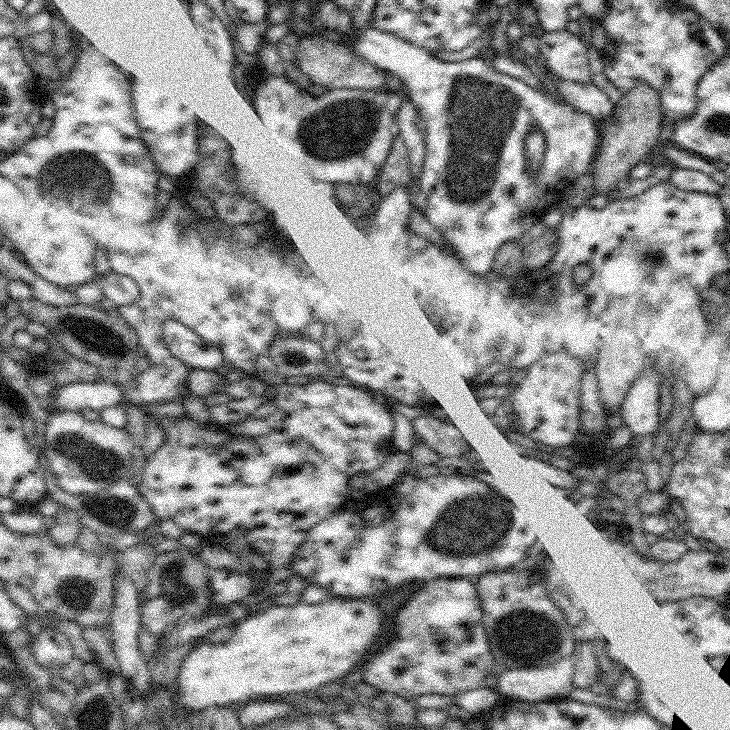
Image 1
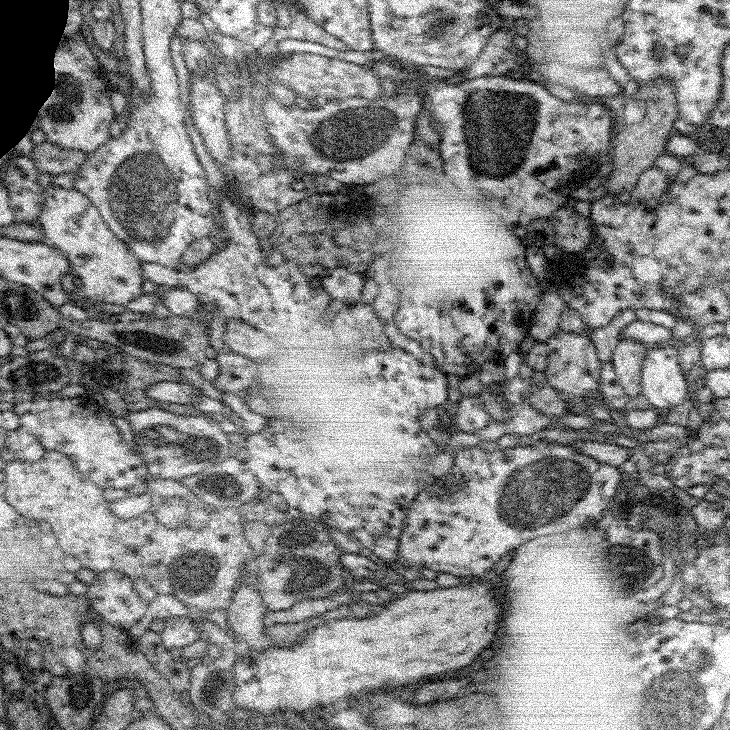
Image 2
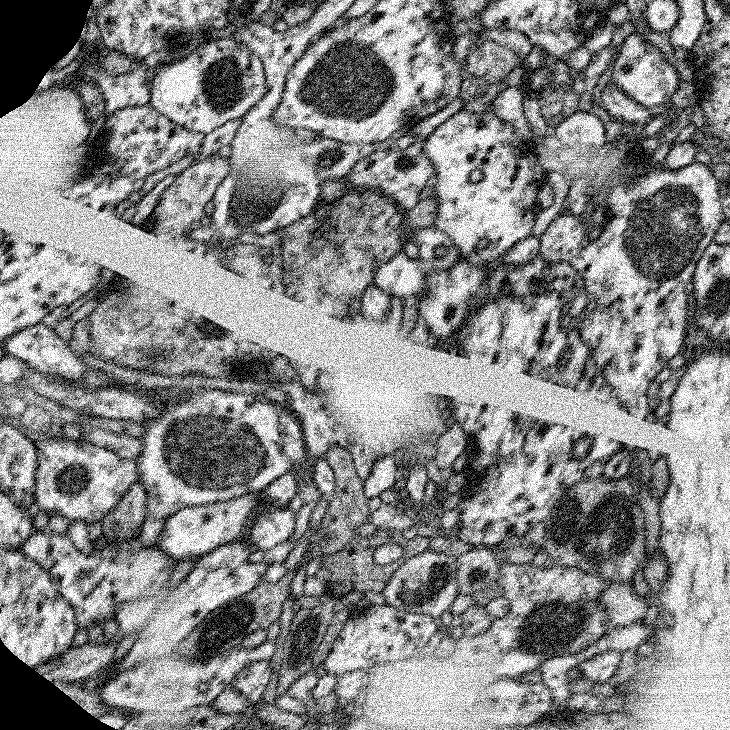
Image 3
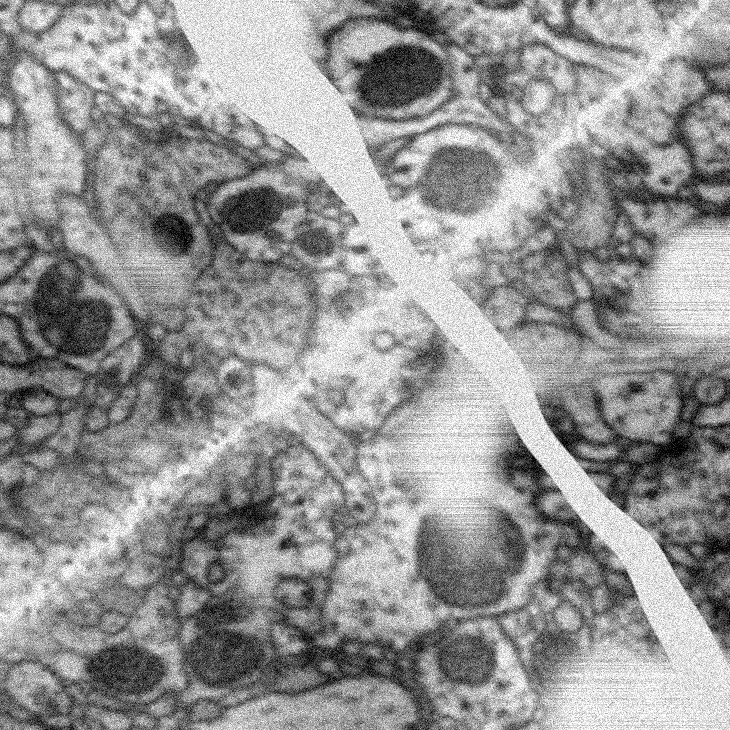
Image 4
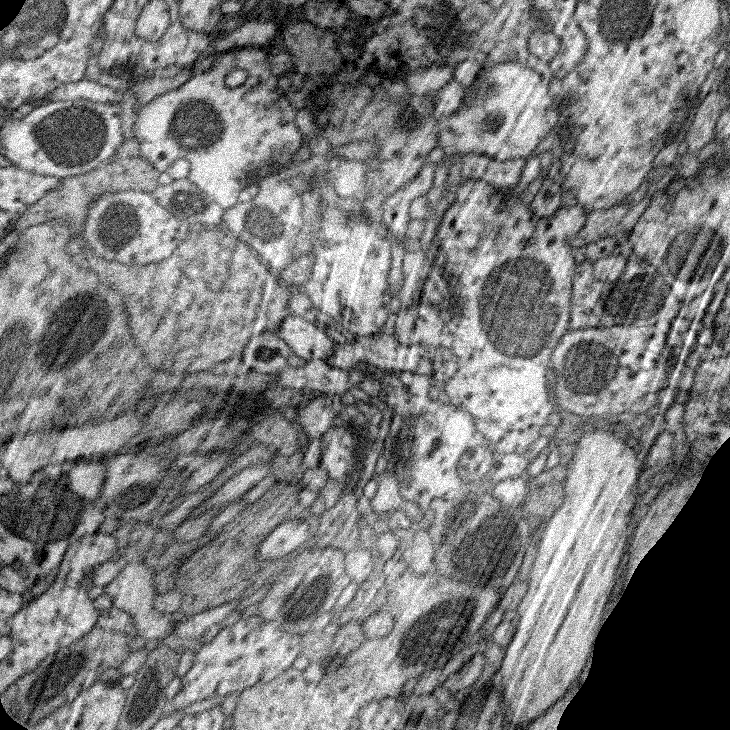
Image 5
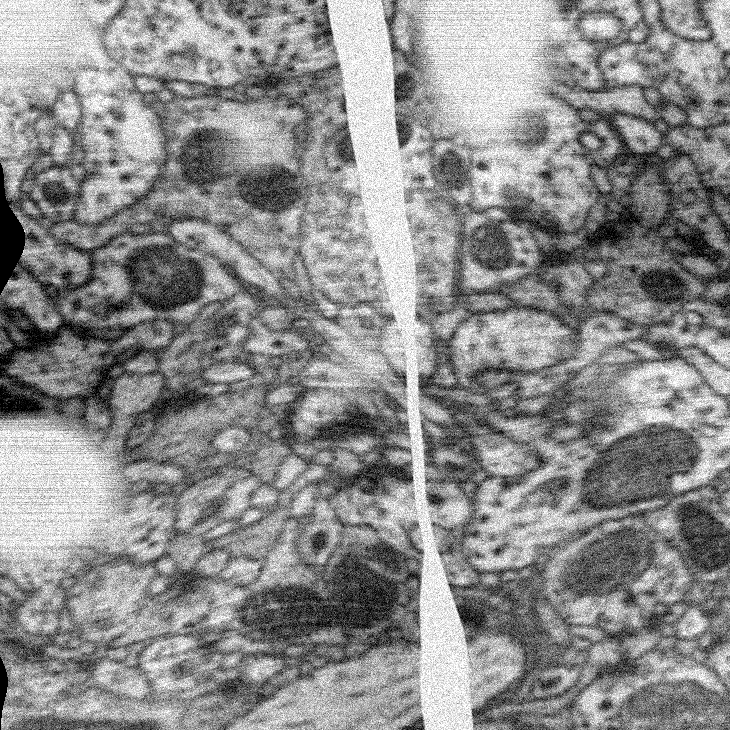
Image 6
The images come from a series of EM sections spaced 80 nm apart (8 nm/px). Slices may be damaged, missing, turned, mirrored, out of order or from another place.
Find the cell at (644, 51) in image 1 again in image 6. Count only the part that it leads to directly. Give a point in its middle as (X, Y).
(693, 74)

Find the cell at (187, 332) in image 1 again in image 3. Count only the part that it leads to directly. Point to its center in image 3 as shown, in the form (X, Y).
(382, 475)

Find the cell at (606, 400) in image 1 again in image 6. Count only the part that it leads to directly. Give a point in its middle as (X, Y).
(721, 379)

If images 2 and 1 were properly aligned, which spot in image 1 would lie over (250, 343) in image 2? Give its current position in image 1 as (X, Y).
(186, 352)

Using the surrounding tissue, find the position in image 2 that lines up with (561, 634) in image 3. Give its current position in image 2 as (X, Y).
(195, 584)

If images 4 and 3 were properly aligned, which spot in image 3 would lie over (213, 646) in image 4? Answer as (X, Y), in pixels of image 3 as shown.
(590, 536)

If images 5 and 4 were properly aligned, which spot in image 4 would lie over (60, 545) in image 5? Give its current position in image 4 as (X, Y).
(52, 352)

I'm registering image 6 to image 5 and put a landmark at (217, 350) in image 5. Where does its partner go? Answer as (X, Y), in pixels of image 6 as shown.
(332, 284)

